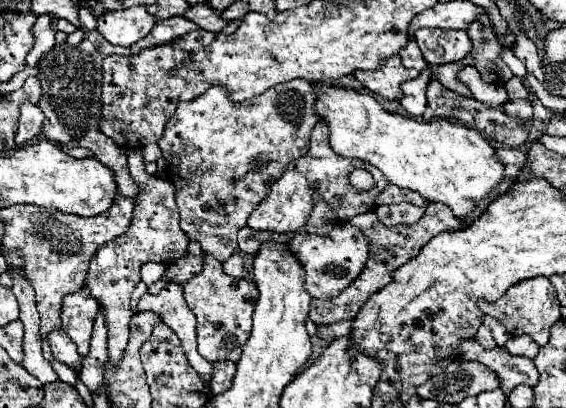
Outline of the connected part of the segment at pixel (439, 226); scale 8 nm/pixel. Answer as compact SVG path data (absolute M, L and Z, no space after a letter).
M430 204L424 212L424 216L416 222L416 224L408 224L408 226L392 226L386 228L378 222L374 212L366 212L356 216L354 220L350 220L352 226L358 226L358 230L362 230L362 234L370 240L370 256L366 262L366 268L362 270L362 274L348 286L344 288L336 298L330 300L312 300L310 304L310 318L312 322L316 322L318 326L324 324L332 324L332 322L340 322L340 320L350 320L358 314L358 310L366 304L366 300L378 292L378 288L386 286L392 280L392 272L396 268L400 268L402 264L406 264L410 258L414 258L420 248L434 238L436 234L444 232L444 230L460 230L466 226L466 222L458 222L458 218L454 218L454 214L450 214L450 208L442 206L442 204Z

